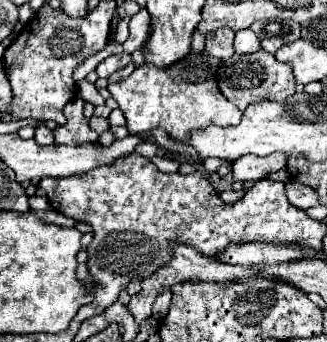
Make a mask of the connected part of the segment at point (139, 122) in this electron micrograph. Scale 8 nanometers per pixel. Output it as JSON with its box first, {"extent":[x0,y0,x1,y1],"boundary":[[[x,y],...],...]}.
{"extent":[109,51,241,139],"boundary":[[[191,51],[177,63],[159,69],[151,63],[143,63],[129,77],[111,83],[109,91],[125,113],[127,129],[133,135],[147,135],[155,127],[163,127],[173,139],[187,139],[193,129],[207,129],[209,125],[235,125],[241,119],[241,111],[223,97],[217,87],[217,69],[221,59]]]}

